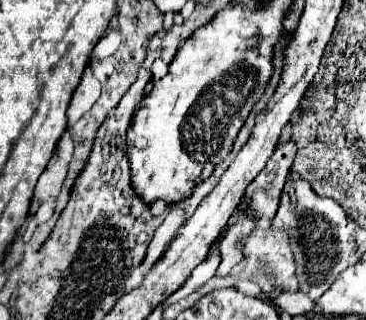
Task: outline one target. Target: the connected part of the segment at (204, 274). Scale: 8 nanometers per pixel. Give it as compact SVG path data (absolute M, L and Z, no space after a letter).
M216 243L214 249L210 251L208 259L194 269L194 273L192 273L192 277L186 281L186 285L184 285L182 289L178 289L166 303L174 303L174 301L178 301L178 299L184 299L184 297L190 295L196 287L200 287L200 285L204 285L208 279L212 279L214 273L216 273L216 269L218 269L218 265L220 265L220 259L222 259L222 257L220 257L220 249L218 249L218 243Z

